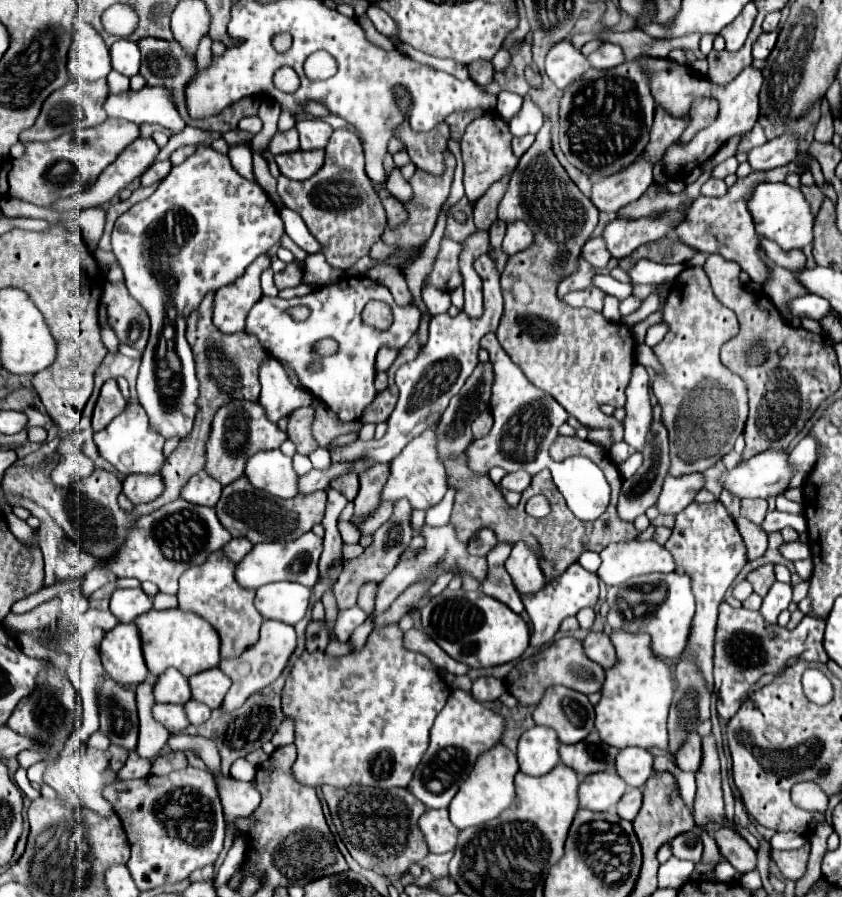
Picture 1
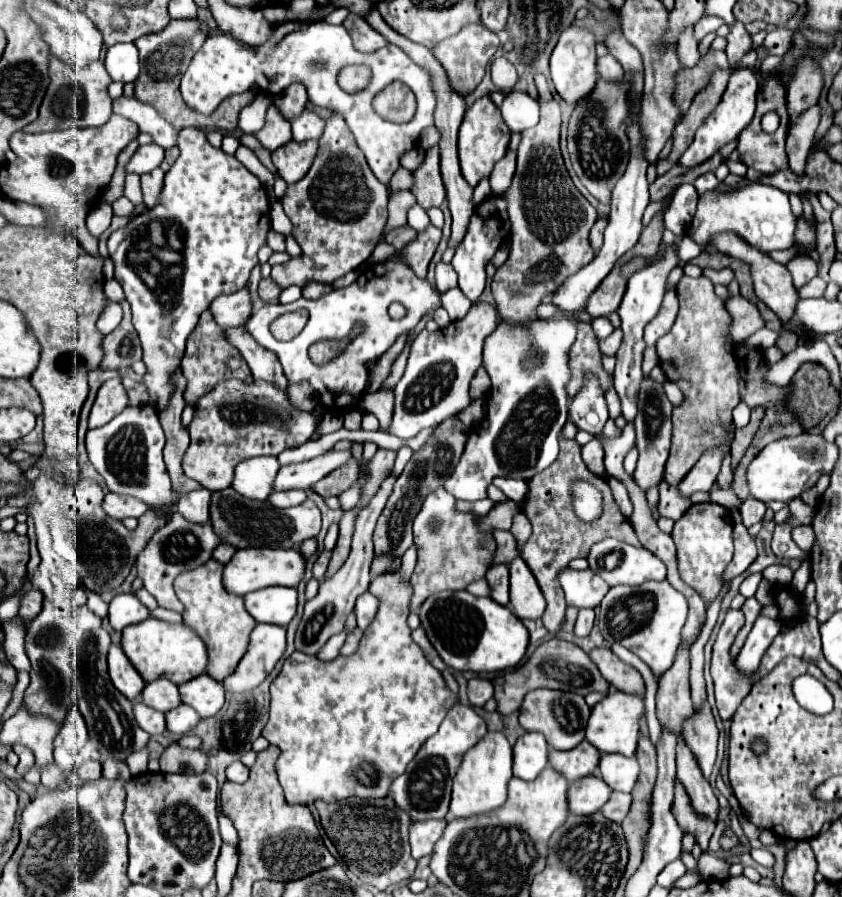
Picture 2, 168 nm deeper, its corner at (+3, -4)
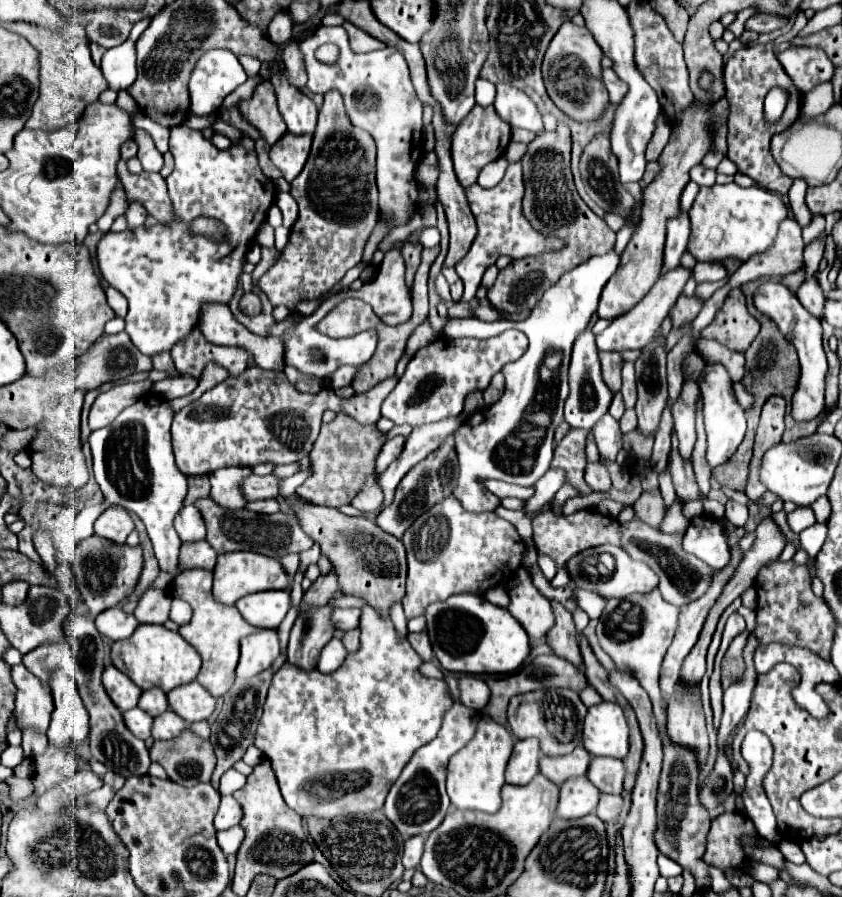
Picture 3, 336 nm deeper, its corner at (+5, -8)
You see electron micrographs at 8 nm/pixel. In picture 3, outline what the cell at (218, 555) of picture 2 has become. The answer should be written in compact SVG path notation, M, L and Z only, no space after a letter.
M201 540L201 542L193 542L193 544L185 544L181 548L179 554L179 572L189 570L189 568L205 568L205 570L213 570L217 564L217 552L213 552L213 548Z

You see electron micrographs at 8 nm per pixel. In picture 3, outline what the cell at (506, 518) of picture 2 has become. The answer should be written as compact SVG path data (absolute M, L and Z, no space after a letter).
M549 470L537 484L535 484L535 496L531 496L525 506L523 512L525 514L533 514L537 512L537 508L543 508L553 496L555 492L563 486L563 472L559 470Z

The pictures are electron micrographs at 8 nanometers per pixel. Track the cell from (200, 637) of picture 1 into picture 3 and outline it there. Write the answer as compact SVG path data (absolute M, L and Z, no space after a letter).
M139 624L129 638L113 642L111 658L123 674L127 674L137 686L141 686L142 691L150 689L151 686L159 686L169 692L181 684L193 682L201 668L199 652L189 646L181 634L171 632L159 624Z

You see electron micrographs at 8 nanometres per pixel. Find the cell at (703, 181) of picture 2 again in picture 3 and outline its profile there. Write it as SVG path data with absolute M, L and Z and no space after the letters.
M695 166L691 170L691 180L697 182L699 186L713 186L715 184L715 170L705 170L703 166Z

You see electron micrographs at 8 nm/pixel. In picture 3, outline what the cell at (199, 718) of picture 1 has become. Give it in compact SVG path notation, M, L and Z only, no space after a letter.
M167 710L161 716L157 716L153 722L153 738L155 740L171 740L173 736L179 736L187 726L189 724L185 720L181 720L181 716Z

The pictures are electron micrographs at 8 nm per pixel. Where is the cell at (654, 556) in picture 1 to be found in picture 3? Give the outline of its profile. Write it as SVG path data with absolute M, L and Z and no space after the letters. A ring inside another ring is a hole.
M605 544L605 546L595 546L595 548L589 548L589 550L583 550L581 554L573 556L573 558L567 562L567 568L569 568L569 574L571 574L571 580L573 580L573 584L577 584L577 586L581 586L581 588L587 588L587 590L593 590L593 592L597 592L597 594L601 594L601 596L605 596L605 598L613 598L613 596L615 596L615 598L625 598L625 596L629 596L629 594L633 594L633 592L645 594L645 592L649 592L649 590L653 590L653 588L657 586L657 576L655 576L655 572L653 572L653 570L651 570L647 564L641 564L641 562L633 560L633 558L631 558L631 556L629 556L629 554L623 550L623 548L619 548L619 546L609 546L609 544ZM603 552L611 554L611 556L613 556L613 560L615 560L615 570L613 570L613 572L607 572L607 570L605 570L605 566L601 566L597 560L593 560L593 562L591 562L591 558L589 558L589 556L593 556L593 558L595 558L595 556L599 556L599 554L603 554Z

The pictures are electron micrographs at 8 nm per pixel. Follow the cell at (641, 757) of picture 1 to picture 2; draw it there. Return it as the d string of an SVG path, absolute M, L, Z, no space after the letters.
M603 754L599 760L599 774L617 792L631 792L639 774L639 764L635 758Z

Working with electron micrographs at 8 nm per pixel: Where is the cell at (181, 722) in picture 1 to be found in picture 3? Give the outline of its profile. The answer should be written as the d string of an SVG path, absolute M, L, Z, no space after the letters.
M135 706L135 708L127 710L127 712L123 712L123 718L125 718L127 728L129 728L137 738L141 738L141 740L151 738L153 718L151 718L147 712L143 712L141 708L137 708L137 706Z

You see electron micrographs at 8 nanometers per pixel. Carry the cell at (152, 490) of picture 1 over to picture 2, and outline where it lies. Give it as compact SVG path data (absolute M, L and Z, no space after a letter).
M109 492L103 500L103 510L115 520L125 520L143 516L147 506L141 500L135 500L133 496L115 496L113 492Z

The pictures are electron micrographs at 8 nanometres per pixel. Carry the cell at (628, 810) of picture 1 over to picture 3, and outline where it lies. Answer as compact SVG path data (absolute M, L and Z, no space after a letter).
M601 794L601 800L599 800L599 806L597 806L597 816L601 820L605 820L607 824L609 822L615 822L619 812L621 812L621 806L623 806L623 798L621 796L613 796L613 794Z

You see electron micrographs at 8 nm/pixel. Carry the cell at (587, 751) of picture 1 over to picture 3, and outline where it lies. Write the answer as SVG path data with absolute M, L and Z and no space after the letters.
M579 746L571 754L565 754L565 756L557 756L557 758L543 756L539 760L539 770L551 782L561 786L569 778L585 776L587 768L589 768L589 762L591 762L591 754L585 752L583 746Z

